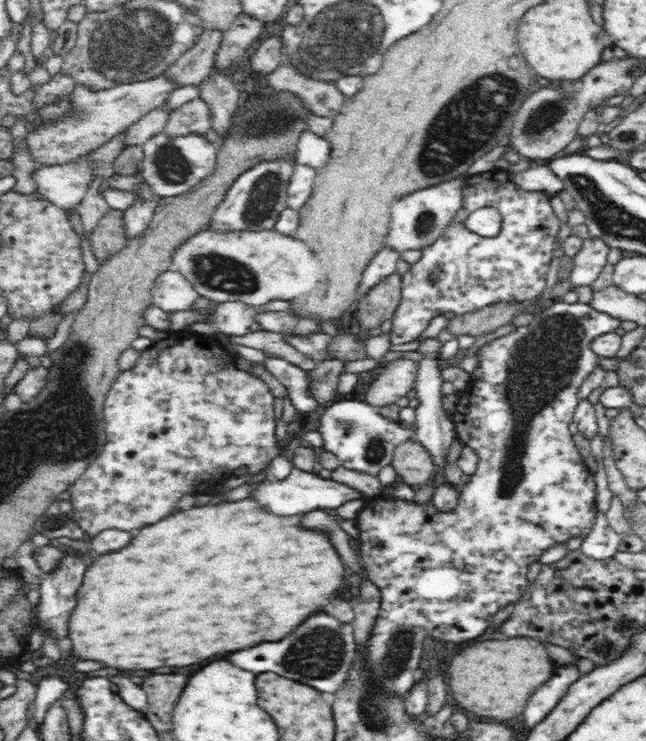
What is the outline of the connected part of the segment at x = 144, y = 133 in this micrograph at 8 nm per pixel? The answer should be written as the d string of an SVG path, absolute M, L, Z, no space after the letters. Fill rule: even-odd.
M161 106L158 109L151 110L145 114L138 122L131 124L123 136L125 146L140 146L142 147L146 140L150 140L159 133L162 133L165 124L167 123L169 114L172 112L171 108Z

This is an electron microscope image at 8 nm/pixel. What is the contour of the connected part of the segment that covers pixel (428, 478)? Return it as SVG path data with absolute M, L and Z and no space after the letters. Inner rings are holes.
M413 440L396 447L391 461L398 480L415 487L431 482L435 474L432 455L422 443Z

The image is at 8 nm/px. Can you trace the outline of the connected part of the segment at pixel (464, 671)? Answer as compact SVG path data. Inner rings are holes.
M532 638L486 640L456 654L448 666L448 684L456 704L478 716L510 720L524 712L532 692L554 674L554 661Z

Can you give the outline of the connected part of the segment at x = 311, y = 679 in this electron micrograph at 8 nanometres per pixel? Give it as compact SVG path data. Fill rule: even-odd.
M320 612L320 616L312 616L296 628L296 632L280 642L262 642L256 648L246 648L228 656L232 664L242 670L250 670L254 674L276 672L290 680L308 684L320 692L336 692L344 686L345 680L356 661L356 639L350 624L338 622L334 616ZM304 674L304 676L298 676Z

